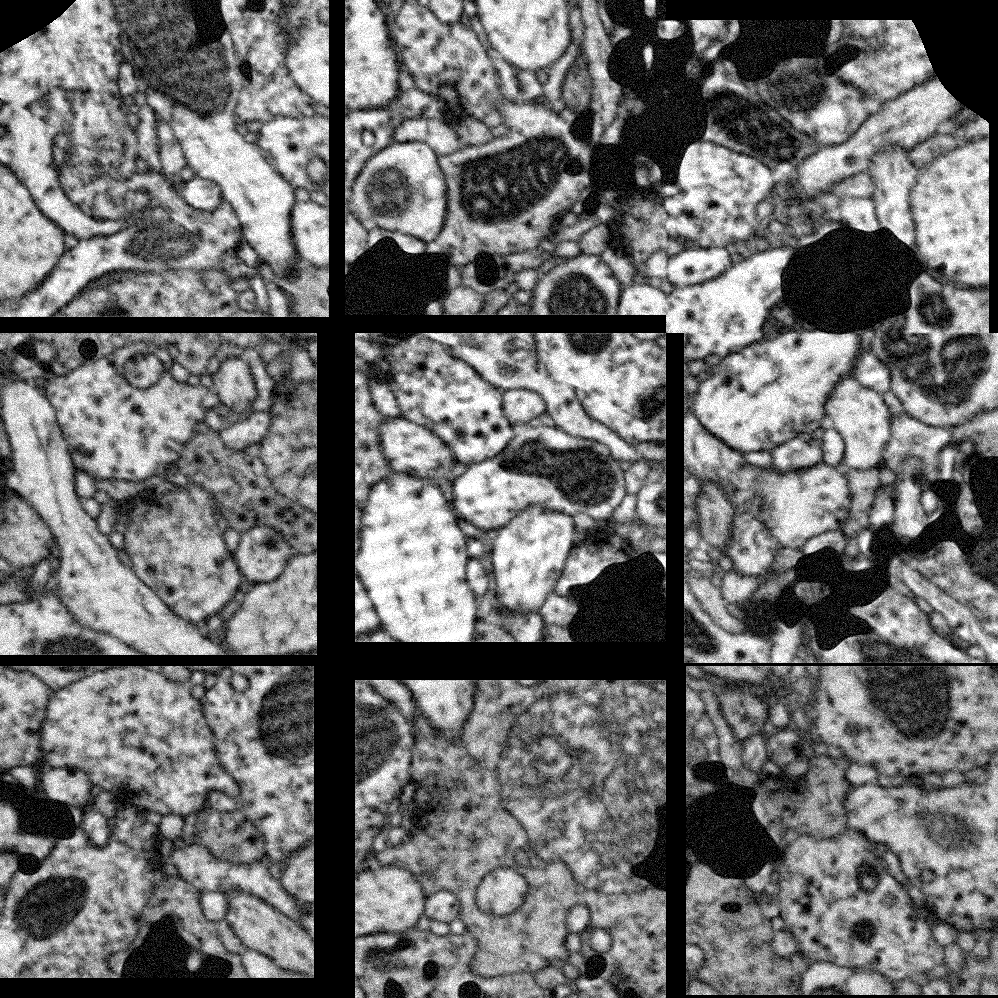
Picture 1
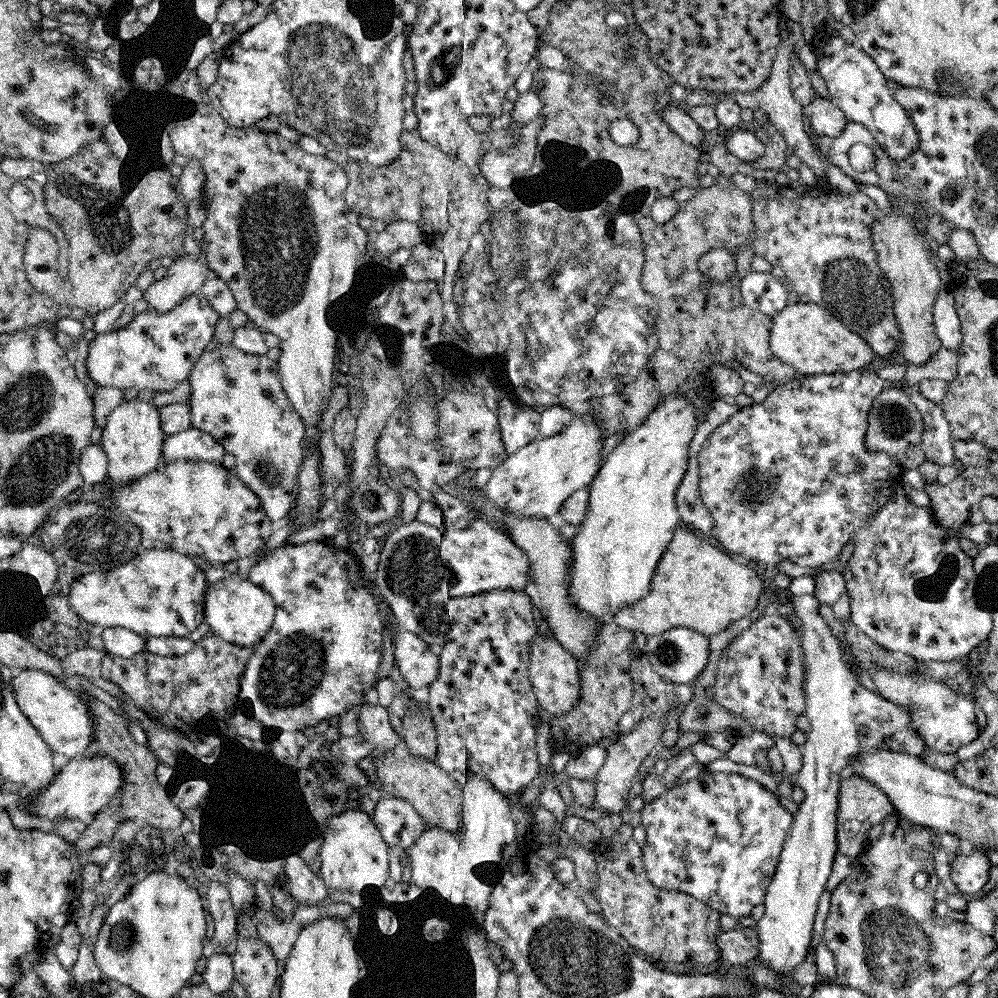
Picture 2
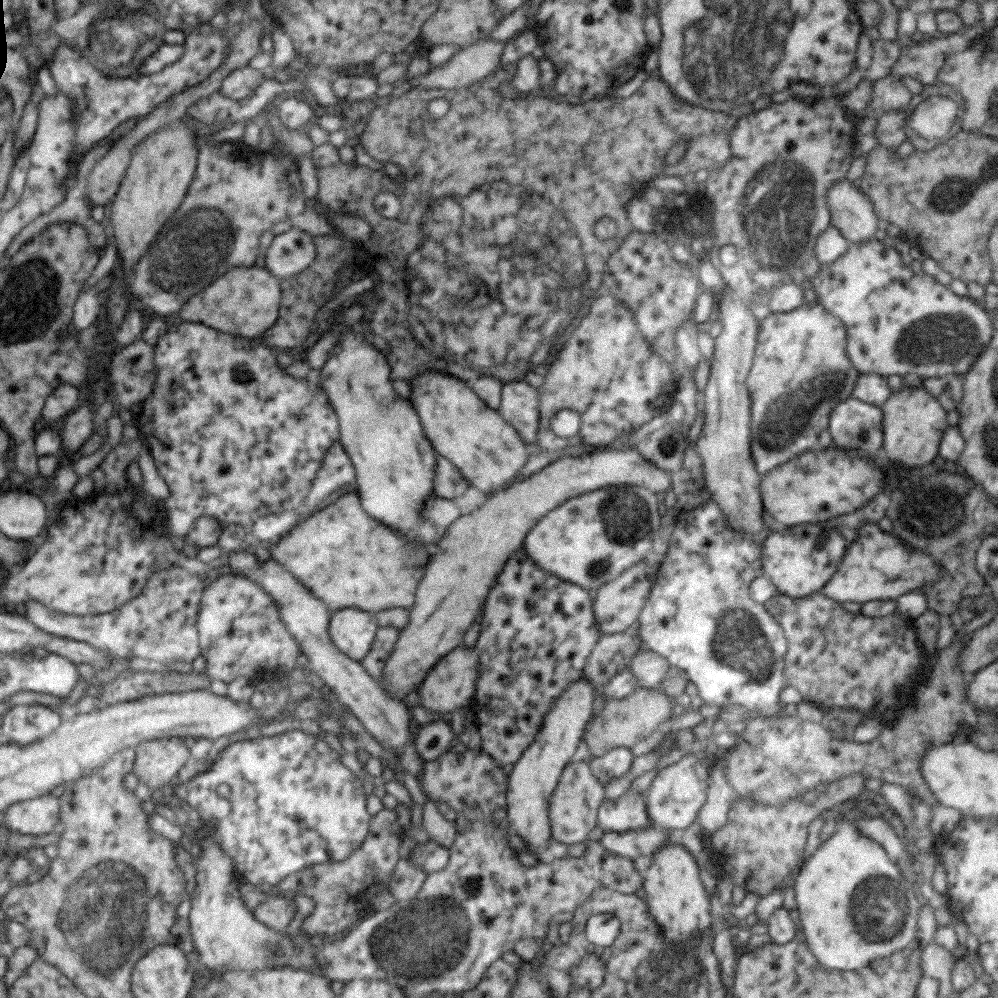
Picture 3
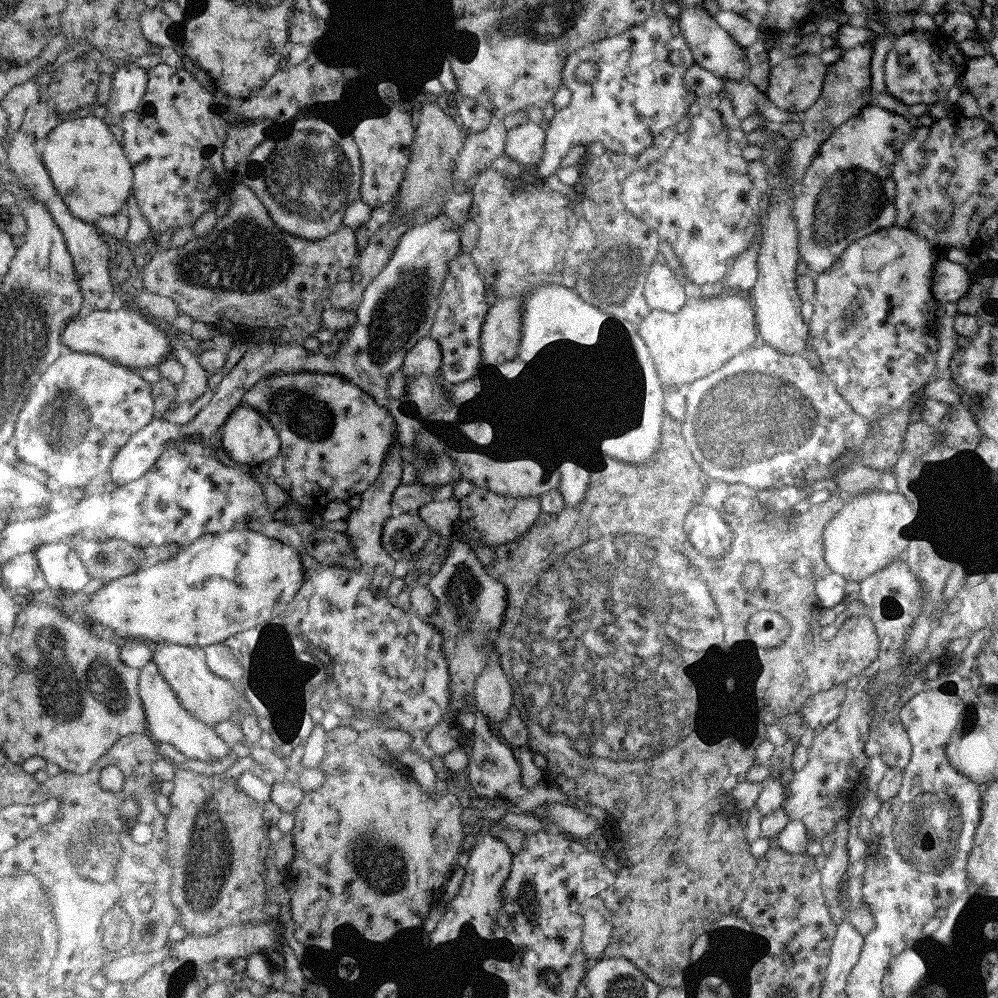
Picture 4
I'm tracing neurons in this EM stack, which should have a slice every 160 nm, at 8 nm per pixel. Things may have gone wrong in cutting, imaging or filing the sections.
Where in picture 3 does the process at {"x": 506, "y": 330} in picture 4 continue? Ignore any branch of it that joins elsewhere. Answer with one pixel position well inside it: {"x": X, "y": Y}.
{"x": 450, "y": 681}

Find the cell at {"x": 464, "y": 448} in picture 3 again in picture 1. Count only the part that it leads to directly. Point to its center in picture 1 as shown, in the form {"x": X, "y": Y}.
{"x": 527, "y": 556}

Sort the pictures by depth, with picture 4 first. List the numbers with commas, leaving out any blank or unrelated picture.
4, 1, 2, 3

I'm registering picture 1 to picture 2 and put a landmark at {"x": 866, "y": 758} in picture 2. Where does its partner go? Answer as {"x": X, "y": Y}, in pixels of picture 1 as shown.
{"x": 50, "y": 576}

